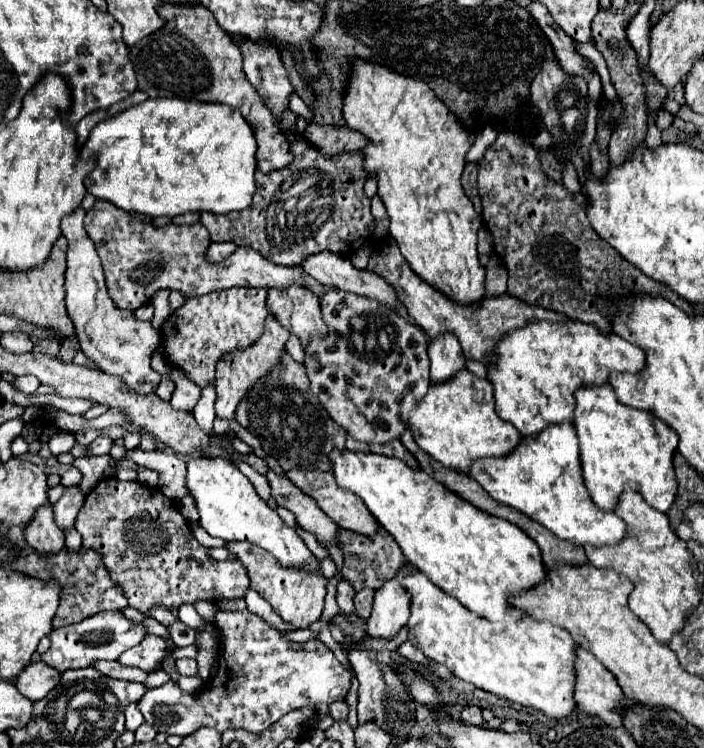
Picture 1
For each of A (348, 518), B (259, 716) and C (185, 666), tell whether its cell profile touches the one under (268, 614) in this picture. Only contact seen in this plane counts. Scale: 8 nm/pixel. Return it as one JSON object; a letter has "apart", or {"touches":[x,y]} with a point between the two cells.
{"A":"apart","B":{"touches":[265,620]},"C":"apart"}

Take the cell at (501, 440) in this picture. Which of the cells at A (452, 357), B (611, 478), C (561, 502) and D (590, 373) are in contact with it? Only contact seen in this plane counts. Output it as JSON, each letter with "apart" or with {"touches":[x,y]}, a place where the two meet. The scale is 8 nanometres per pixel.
{"A":{"touches":[447,379]},"B":"apart","C":{"touches":[493,456]},"D":{"touches":[497,413]}}

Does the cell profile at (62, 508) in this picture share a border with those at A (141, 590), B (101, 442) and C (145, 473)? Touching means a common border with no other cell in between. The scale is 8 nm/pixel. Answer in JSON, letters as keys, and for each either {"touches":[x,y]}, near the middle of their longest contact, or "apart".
{"A":{"touches":[78,511]},"B":"apart","C":"apart"}

